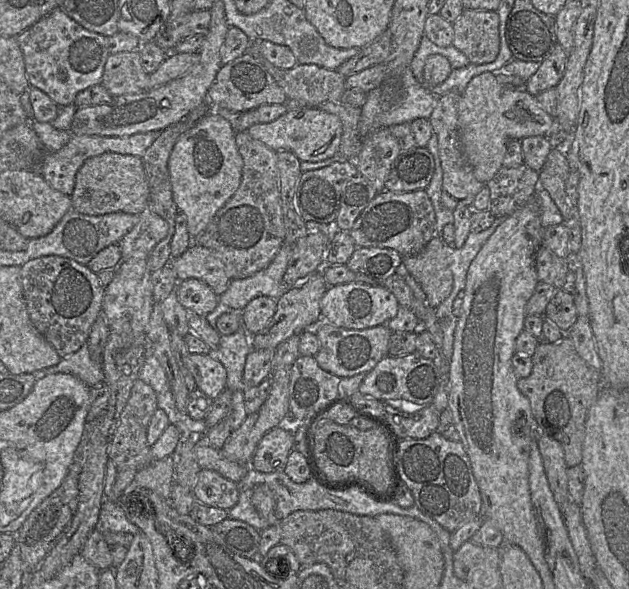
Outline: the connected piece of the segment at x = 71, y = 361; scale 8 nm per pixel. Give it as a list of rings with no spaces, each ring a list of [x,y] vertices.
[[[86,343],[76,352],[63,357],[58,364],[32,374],[37,380],[56,373],[72,374],[89,387],[99,386],[104,382],[102,363],[92,360]]]

